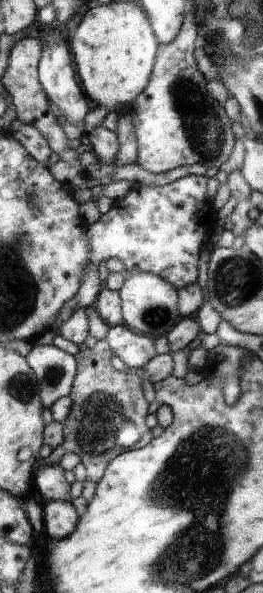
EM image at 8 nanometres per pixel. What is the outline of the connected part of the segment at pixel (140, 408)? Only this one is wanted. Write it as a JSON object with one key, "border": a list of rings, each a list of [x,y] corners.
{"border":[[[102,339],[93,348],[75,354],[78,374],[69,394],[73,400],[71,414],[63,423],[63,442],[44,458],[42,464],[59,464],[65,454],[75,453],[86,467],[87,479],[98,483],[116,456],[129,450],[146,447],[152,440],[144,418],[148,402],[144,400],[142,379],[137,374],[118,374],[112,364],[112,350]]]}

